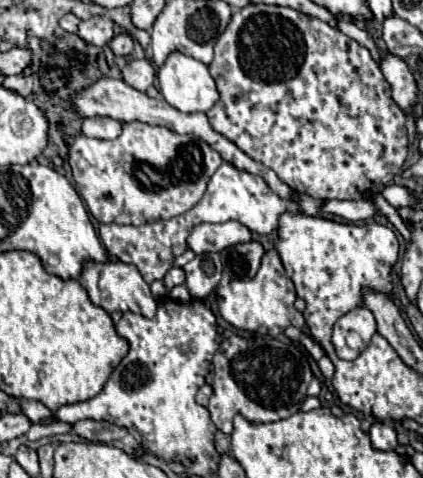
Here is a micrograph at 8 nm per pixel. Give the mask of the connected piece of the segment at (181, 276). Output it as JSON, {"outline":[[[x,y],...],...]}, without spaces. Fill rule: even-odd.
{"outline":[[[173,267],[173,269],[169,269],[169,271],[167,271],[167,275],[163,277],[163,281],[165,281],[167,289],[173,289],[175,285],[185,283],[185,271],[183,271],[181,267]]]}

